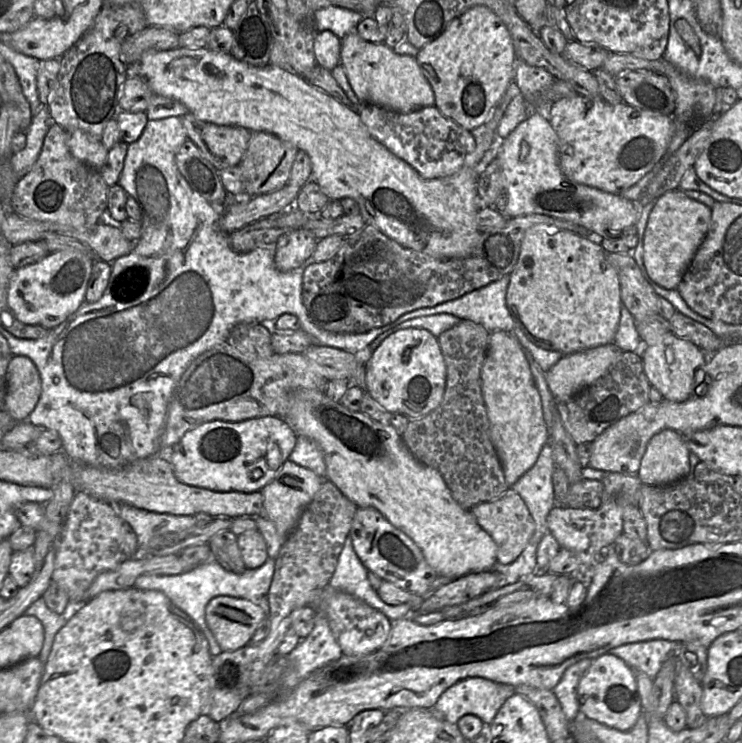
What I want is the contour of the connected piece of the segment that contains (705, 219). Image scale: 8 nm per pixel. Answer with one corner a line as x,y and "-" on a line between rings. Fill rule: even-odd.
681,189
655,200
644,234
643,262
651,280
662,288
677,290
711,224
711,209
687,197

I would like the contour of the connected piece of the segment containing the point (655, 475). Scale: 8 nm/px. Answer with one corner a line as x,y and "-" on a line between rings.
664,429
650,439
637,475
650,486
675,484
687,477
689,456
686,438
672,429

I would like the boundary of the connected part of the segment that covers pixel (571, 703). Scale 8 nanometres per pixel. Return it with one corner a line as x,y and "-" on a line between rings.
585,658
571,665
553,689
569,721
573,721
578,715
581,715
579,712
577,688
580,679
587,672
593,660
591,658

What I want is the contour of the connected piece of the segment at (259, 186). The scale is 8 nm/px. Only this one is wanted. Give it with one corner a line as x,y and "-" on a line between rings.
262,131
253,132
248,148
239,164
246,194
256,197
287,185
298,151
299,149
292,143
284,141
274,134

